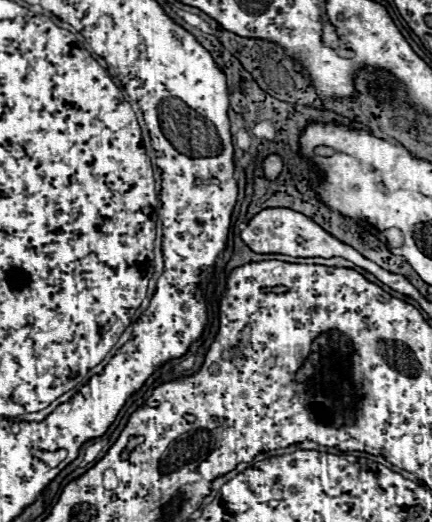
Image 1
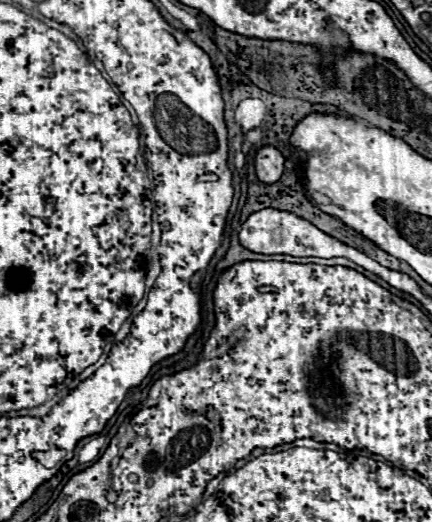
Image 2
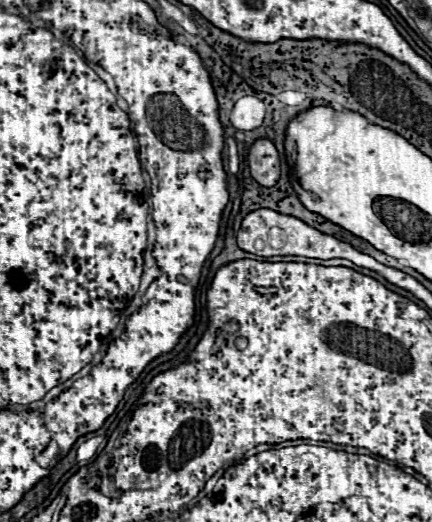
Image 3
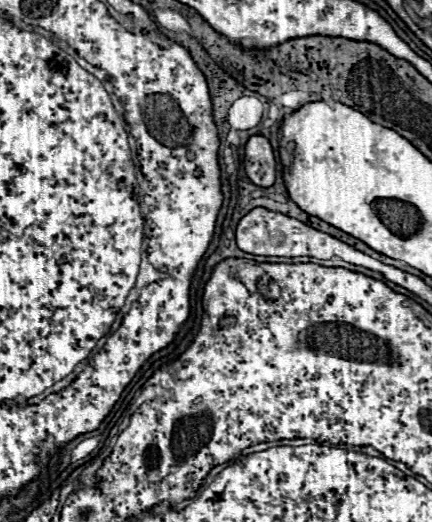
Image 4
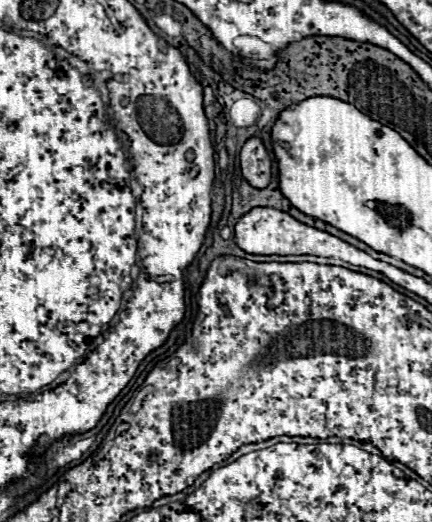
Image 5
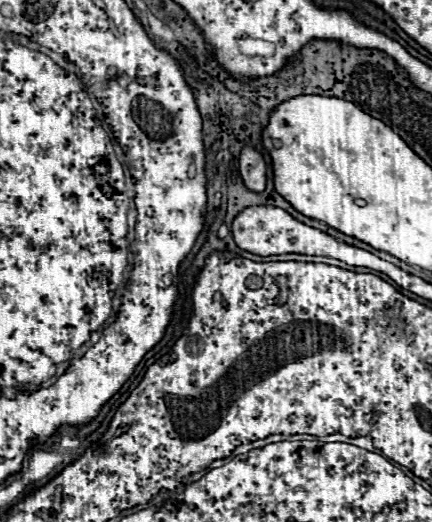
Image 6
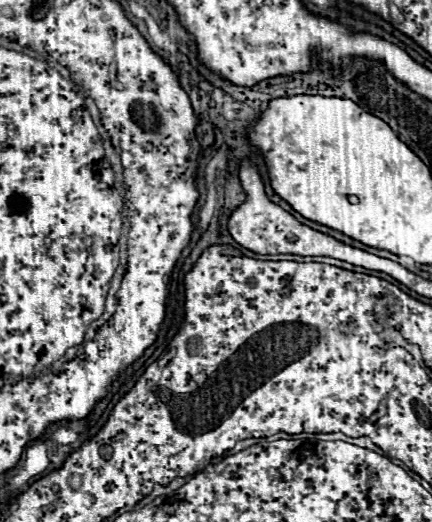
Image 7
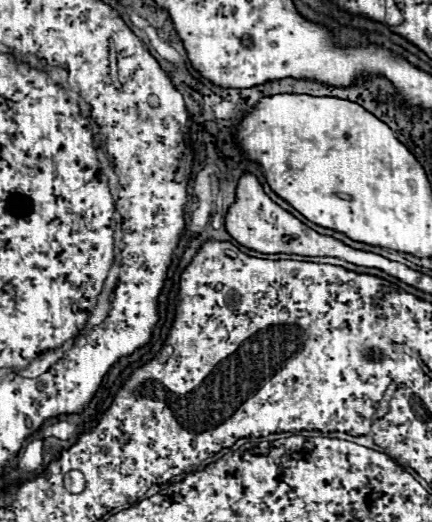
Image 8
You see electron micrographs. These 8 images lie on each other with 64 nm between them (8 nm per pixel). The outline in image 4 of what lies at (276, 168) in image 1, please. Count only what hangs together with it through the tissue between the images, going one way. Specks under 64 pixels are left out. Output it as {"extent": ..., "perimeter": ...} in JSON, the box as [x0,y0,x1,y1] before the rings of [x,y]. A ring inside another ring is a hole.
{"extent":[244,136,276,186],"perimeter":[[[252,136],[244,148],[244,170],[256,186],[272,186],[276,178],[276,160],[268,138]]]}

